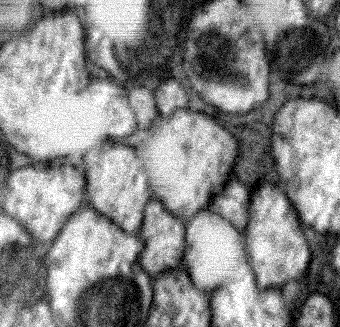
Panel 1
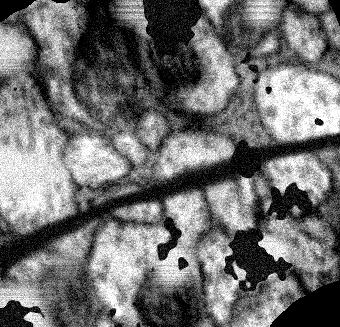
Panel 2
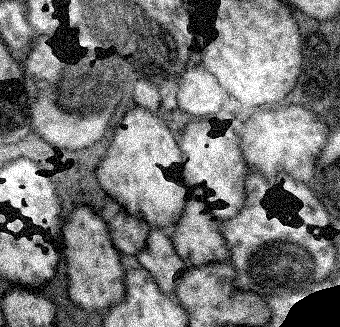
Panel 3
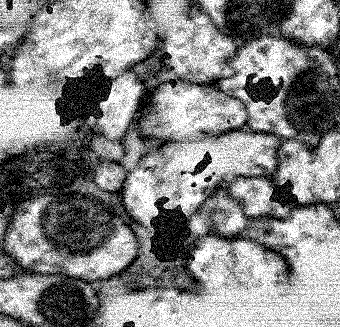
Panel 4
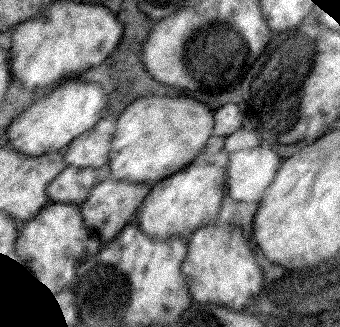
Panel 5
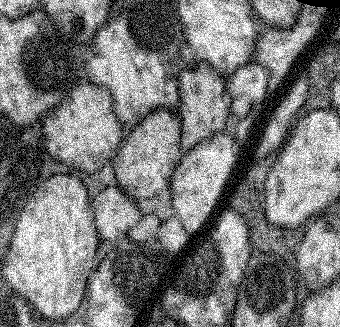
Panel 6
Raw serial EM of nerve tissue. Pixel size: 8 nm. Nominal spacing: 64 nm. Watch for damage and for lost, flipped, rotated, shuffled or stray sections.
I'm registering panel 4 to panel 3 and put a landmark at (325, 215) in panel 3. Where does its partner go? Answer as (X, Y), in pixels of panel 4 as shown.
(272, 36)

